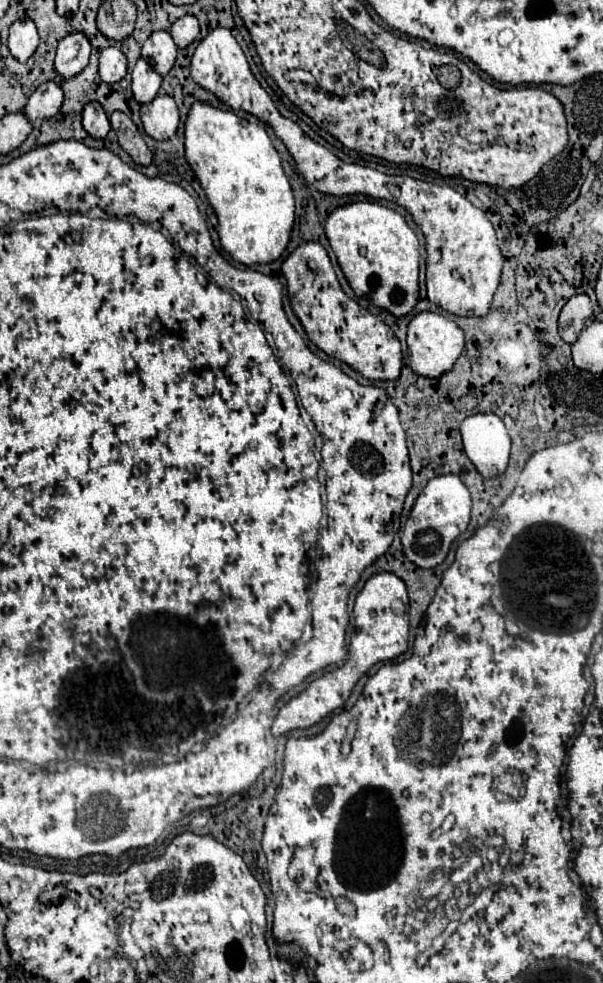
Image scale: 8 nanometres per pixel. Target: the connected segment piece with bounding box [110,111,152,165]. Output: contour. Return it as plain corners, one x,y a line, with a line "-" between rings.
114,111
110,115
110,125
118,137
120,147
132,157
132,161
136,165
150,165
152,161
152,151
146,147
138,127
132,123
132,119
128,115
124,115
122,111

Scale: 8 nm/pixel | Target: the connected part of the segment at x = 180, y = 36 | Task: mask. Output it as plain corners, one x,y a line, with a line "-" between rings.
184,15
170,27
170,35
178,47
188,47
198,37
198,33
200,25
194,15

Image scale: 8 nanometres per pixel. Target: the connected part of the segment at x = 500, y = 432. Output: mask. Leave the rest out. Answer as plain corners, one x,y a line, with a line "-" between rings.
476,413
460,425
464,451
486,479
502,475
508,465
510,437
502,419
494,413

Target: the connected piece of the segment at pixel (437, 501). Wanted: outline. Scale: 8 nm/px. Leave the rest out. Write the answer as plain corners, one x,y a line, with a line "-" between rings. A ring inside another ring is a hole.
456,475
432,477
418,495
412,513
406,521
406,527
400,535
404,555
422,569
432,569
440,565
446,559
452,541
466,531
470,523
470,509
472,509
470,493
466,485
460,481
460,477

